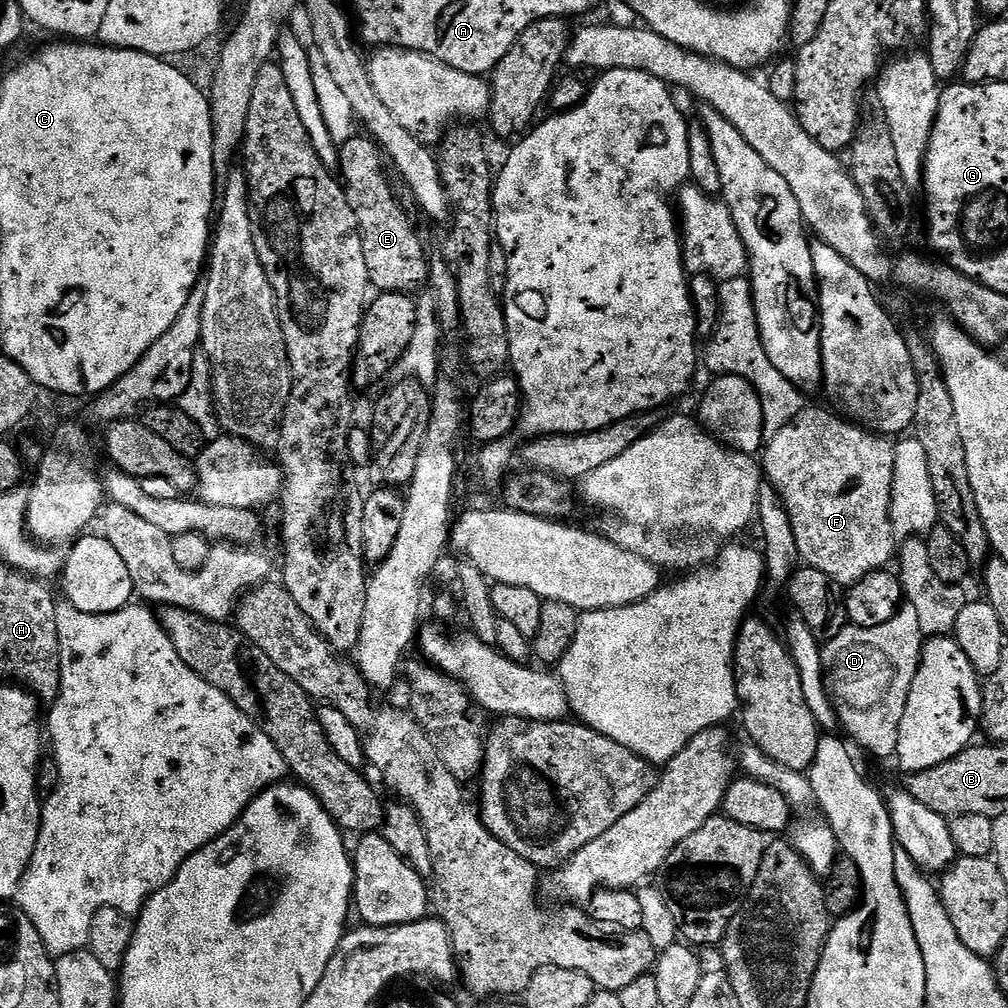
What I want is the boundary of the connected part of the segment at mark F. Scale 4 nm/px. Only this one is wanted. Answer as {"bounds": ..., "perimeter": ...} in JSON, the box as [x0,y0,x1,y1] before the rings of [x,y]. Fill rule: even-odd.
{"bounds":[762,407,898,586],"perimeter":[[[809,407],[800,413],[795,420],[792,420],[782,430],[778,430],[767,441],[766,447],[763,449],[762,472],[766,477],[767,483],[776,488],[777,493],[781,496],[782,502],[785,503],[786,510],[789,512],[790,522],[793,523],[794,537],[797,539],[798,554],[800,560],[805,565],[814,570],[822,570],[822,574],[830,574],[830,578],[834,578],[834,582],[838,582],[842,586],[851,586],[862,582],[862,578],[866,578],[871,572],[879,572],[889,567],[888,563],[893,563],[894,557],[898,552],[898,541],[896,532],[892,528],[892,483],[894,482],[894,454],[896,449],[891,439],[885,438],[883,435],[877,434],[869,429],[861,428],[855,422],[849,422],[847,419],[841,418],[835,411],[823,412],[820,408]]]}

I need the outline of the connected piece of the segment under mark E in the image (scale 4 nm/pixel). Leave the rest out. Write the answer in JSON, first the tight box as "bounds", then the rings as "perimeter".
{"bounds":[339,136,430,293],"perimeter":[[[355,136],[350,142],[339,147],[340,173],[342,186],[347,194],[347,202],[354,210],[359,220],[360,234],[363,238],[363,254],[366,259],[366,268],[369,285],[378,292],[407,292],[413,293],[414,289],[427,283],[427,275],[430,271],[427,263],[423,262],[426,256],[424,244],[403,206],[394,197],[390,182],[384,172],[386,165],[381,147],[369,137]]]}

